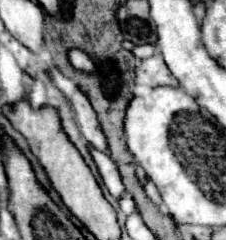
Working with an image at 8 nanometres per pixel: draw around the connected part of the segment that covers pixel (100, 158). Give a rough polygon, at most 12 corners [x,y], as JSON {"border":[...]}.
{"border":[[95,151],[91,157],[115,199],[125,197],[121,175],[107,153]]}

